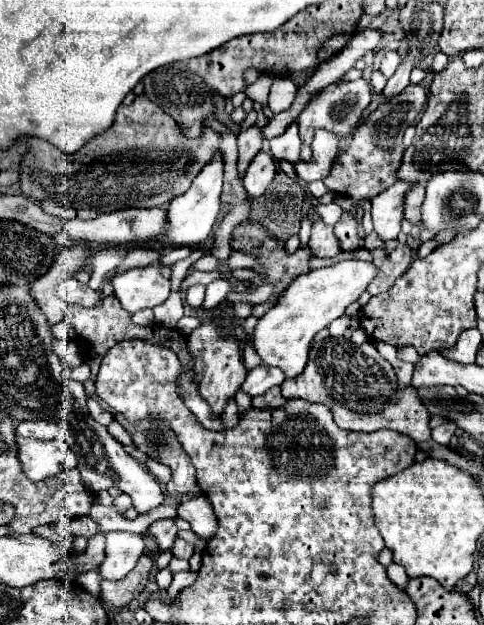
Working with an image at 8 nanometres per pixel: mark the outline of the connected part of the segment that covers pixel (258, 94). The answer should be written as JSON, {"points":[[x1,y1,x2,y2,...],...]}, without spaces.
{"points":[[261,75,261,79,253,85,249,85,245,89,245,95,253,101,257,101,261,107,267,103,267,95,269,95,269,89,271,89,271,83,273,83,273,77,271,75]]}

